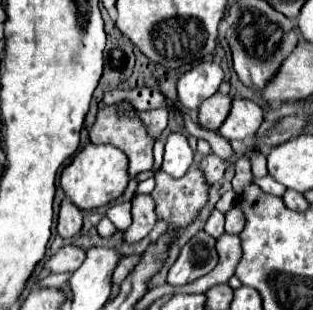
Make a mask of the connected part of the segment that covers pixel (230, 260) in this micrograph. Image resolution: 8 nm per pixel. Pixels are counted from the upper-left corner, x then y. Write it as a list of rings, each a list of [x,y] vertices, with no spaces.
[[[224,233],[218,241],[216,241],[216,251],[218,251],[218,265],[204,277],[196,279],[196,283],[190,283],[186,287],[180,289],[170,289],[170,291],[182,291],[182,293],[204,293],[206,289],[220,285],[220,283],[228,283],[228,279],[234,275],[236,265],[242,259],[242,247],[240,247],[240,239],[238,235],[228,235]]]

